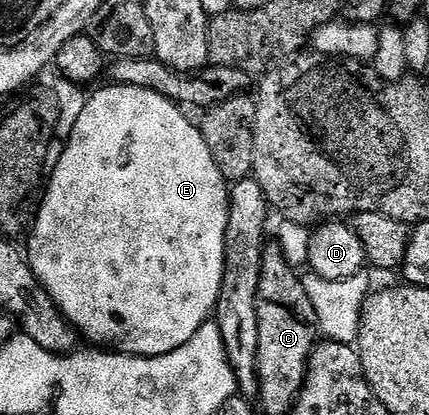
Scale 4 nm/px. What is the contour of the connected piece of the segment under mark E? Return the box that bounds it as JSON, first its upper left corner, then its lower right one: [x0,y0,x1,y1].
[27,84,229,357]

